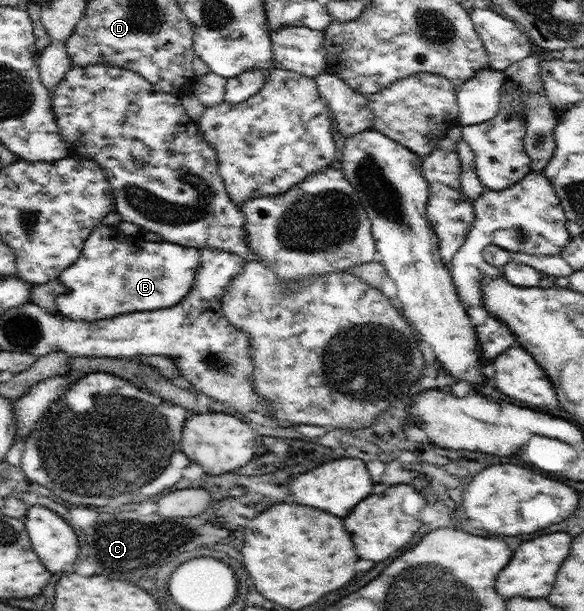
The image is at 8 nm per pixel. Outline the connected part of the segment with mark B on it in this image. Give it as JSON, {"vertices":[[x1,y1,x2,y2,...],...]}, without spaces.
{"vertices":[[100,224,84,242,80,257,57,277,60,288,56,296,58,311,74,321,110,319,136,311,149,312,172,307,182,301,194,287,200,267,200,250,170,242,145,241,140,235,125,234,119,226]]}

